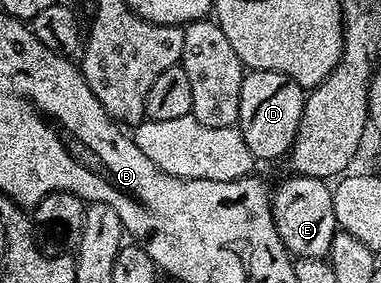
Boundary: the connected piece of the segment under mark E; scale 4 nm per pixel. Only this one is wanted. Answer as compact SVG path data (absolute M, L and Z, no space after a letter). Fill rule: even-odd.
M294 174L281 188L271 195L275 229L289 251L297 259L325 259L331 249L335 233L339 230L335 221L335 205L330 184L324 179L312 179Z

